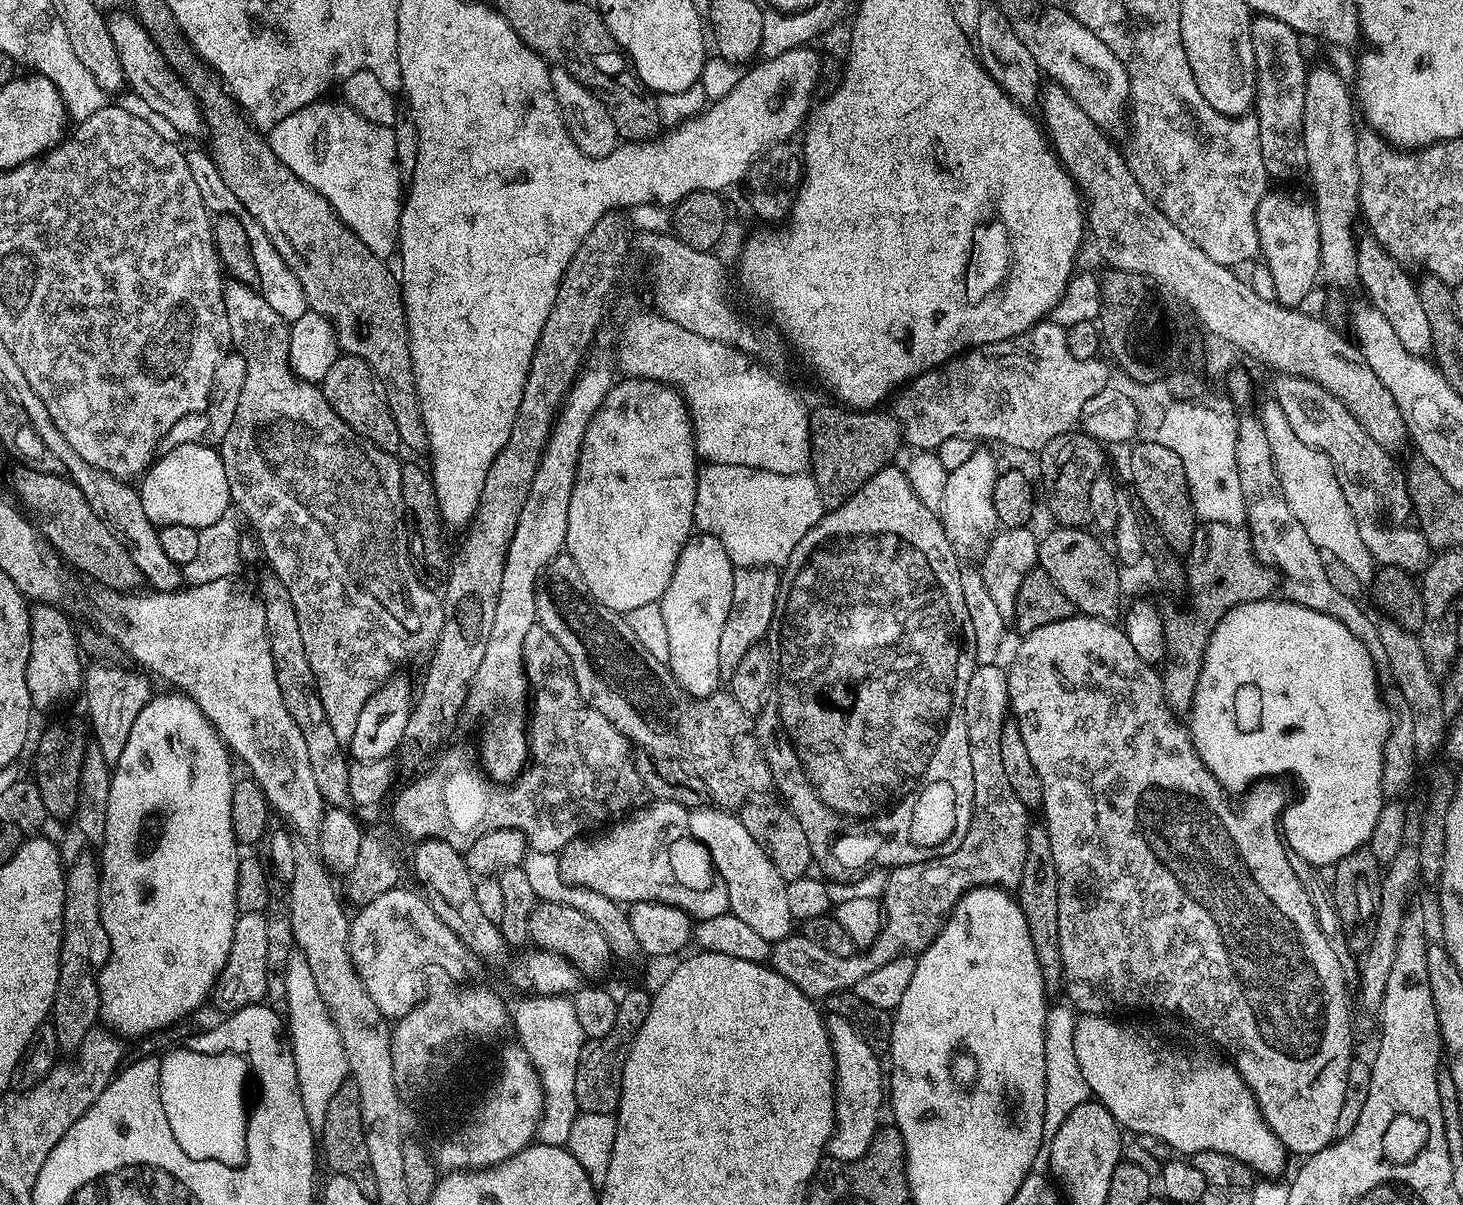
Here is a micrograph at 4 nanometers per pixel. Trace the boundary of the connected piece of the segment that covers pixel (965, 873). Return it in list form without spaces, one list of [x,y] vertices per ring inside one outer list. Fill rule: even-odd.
[[[999,663],[977,664],[970,674],[970,686],[966,686],[966,734],[970,742],[970,767],[974,769],[974,802],[972,803],[972,821],[968,827],[966,838],[962,838],[962,846],[950,854],[940,856],[937,860],[927,860],[917,864],[907,864],[901,868],[891,869],[887,873],[883,905],[883,924],[876,940],[868,948],[857,951],[850,956],[830,954],[818,942],[803,934],[793,934],[785,940],[778,940],[772,944],[770,957],[771,967],[775,968],[782,978],[794,982],[802,994],[813,998],[827,998],[835,992],[847,992],[855,989],[866,974],[874,974],[878,966],[886,966],[894,958],[905,954],[919,954],[924,952],[930,942],[942,930],[945,920],[952,915],[955,906],[971,888],[1002,888],[1016,890],[1022,878],[1023,863],[1026,861],[1028,832],[1030,829],[1029,809],[1018,802],[1018,794],[1010,787],[1002,766],[1002,726],[1010,716],[1008,703],[1008,674]]]

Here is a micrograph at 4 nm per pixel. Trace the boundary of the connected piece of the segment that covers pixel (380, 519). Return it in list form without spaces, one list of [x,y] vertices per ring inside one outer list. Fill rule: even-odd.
[[[229,279],[224,286],[224,301],[226,318],[230,322],[232,348],[239,352],[242,358],[246,358],[246,386],[242,386],[242,398],[238,398],[238,410],[234,414],[234,422],[230,422],[226,438],[218,445],[222,466],[226,470],[227,497],[234,508],[237,508],[235,511],[245,521],[248,519],[252,523],[256,530],[255,539],[258,541],[259,551],[272,567],[269,569],[284,583],[286,590],[290,590],[290,599],[294,602],[294,611],[298,614],[298,626],[302,630],[302,646],[306,646],[306,658],[310,662],[316,689],[322,698],[322,710],[326,710],[326,718],[330,721],[330,727],[334,729],[338,742],[346,746],[354,738],[354,729],[358,723],[358,714],[362,714],[362,706],[366,706],[371,696],[387,680],[392,679],[399,669],[396,667],[414,659],[415,656],[422,655],[423,652],[428,654],[435,649],[440,631],[444,629],[446,608],[441,597],[422,583],[416,576],[416,569],[412,567],[412,554],[408,546],[408,524],[404,521],[402,502],[401,461],[396,461],[397,457],[393,453],[374,446],[368,440],[363,440],[356,435],[356,431],[349,424],[342,422],[342,418],[324,397],[323,387],[293,376],[292,369],[288,367],[289,321],[282,319],[255,287]]]

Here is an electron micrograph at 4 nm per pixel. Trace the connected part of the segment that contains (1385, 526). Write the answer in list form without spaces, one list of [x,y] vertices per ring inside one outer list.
[[[1287,374],[1281,375],[1279,379],[1281,380],[1277,382],[1274,393],[1276,404],[1282,406],[1282,414],[1286,414],[1294,434],[1298,434],[1298,438],[1302,438],[1306,446],[1330,458],[1330,462],[1336,468],[1338,486],[1342,486],[1342,494],[1356,519],[1358,534],[1362,534],[1362,542],[1366,542],[1366,550],[1370,550],[1373,560],[1380,566],[1398,566],[1407,572],[1419,573],[1430,560],[1428,539],[1424,537],[1416,522],[1408,493],[1408,482],[1401,465],[1399,468],[1392,461],[1393,453],[1389,449],[1378,446],[1378,442],[1374,442],[1374,438],[1370,438],[1366,430],[1362,430],[1358,418],[1354,418],[1354,414],[1346,410],[1344,403],[1334,398],[1330,390],[1318,386],[1318,382],[1307,380],[1304,376]]]

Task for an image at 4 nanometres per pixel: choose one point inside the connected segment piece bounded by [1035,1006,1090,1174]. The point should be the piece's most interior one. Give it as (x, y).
(1065, 1088)

